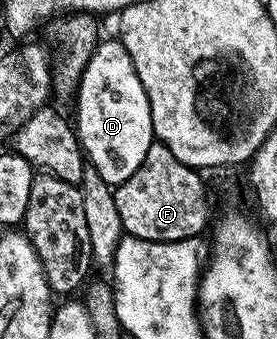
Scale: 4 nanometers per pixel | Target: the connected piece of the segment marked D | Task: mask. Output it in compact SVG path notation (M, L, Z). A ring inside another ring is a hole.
M120 39L104 40L94 47L75 93L75 133L84 159L99 172L103 182L116 186L139 170L155 137L147 94L143 82L139 82L139 74L135 74L131 54Z

